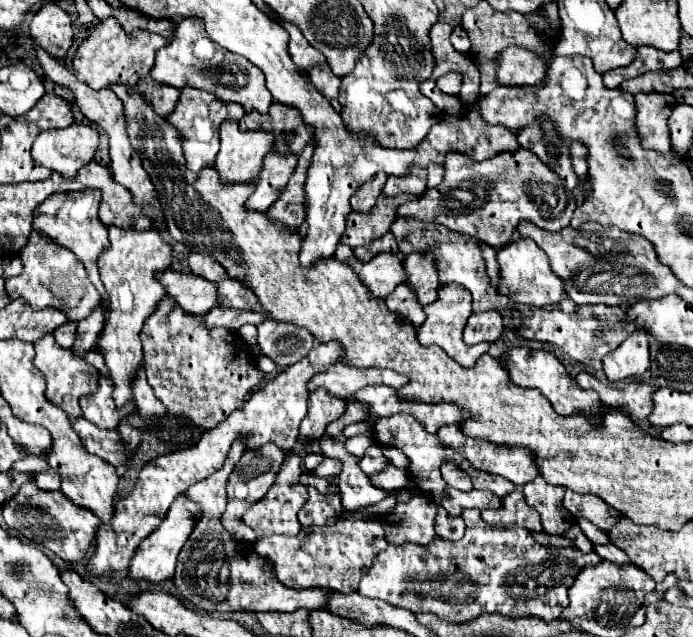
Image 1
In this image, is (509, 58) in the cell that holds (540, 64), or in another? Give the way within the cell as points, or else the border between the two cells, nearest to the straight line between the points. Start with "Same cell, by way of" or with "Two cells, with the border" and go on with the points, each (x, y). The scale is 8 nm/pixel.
Same cell, by way of (524, 57)

